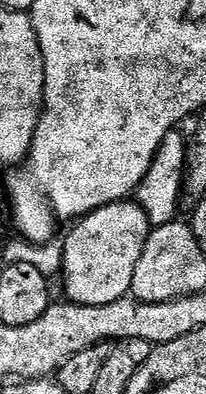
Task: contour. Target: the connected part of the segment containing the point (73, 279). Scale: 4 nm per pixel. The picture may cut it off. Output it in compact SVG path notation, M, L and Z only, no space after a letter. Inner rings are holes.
M136 200L115 202L98 208L92 214L85 214L72 228L64 242L64 290L68 293L65 294L67 301L78 304L114 304L114 300L129 297L134 268L141 259L150 231L147 212Z

